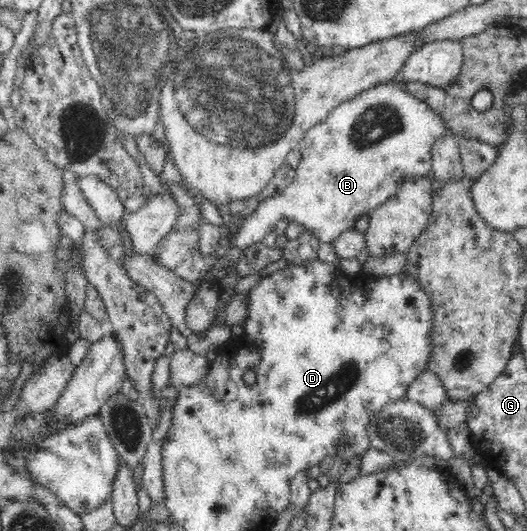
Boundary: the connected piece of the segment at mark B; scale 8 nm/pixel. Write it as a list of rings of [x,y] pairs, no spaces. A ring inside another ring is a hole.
[[[393,81],[363,91],[354,99],[335,107],[325,121],[305,133],[298,147],[301,159],[294,169],[293,183],[285,189],[285,193],[261,201],[255,211],[244,218],[234,245],[244,250],[249,245],[261,243],[281,219],[304,225],[320,242],[334,243],[340,233],[353,228],[361,215],[369,216],[374,209],[392,199],[404,181],[427,175],[431,171],[431,149],[447,131],[444,120],[425,100],[414,97]]]

